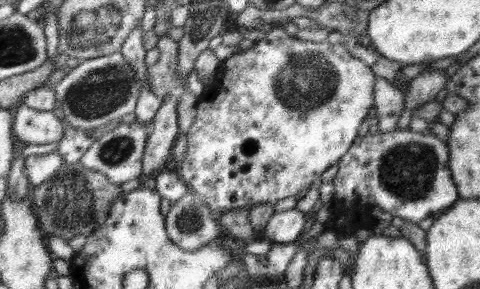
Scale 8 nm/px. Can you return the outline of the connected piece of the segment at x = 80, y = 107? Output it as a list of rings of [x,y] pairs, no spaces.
[[[115,51],[112,55],[98,56],[97,59],[86,59],[80,64],[72,64],[55,89],[68,126],[85,130],[104,127],[114,119],[120,120],[133,113],[139,96],[135,74],[120,51]]]

